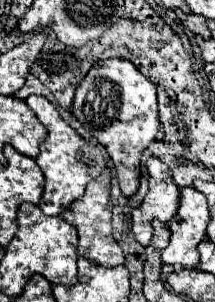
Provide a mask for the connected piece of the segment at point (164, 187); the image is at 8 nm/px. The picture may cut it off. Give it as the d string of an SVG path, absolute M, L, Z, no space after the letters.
M151 158L147 162L149 190L137 210L133 210L133 234L141 246L147 246L153 234L151 222L169 222L179 208L179 188L173 184L171 170Z

